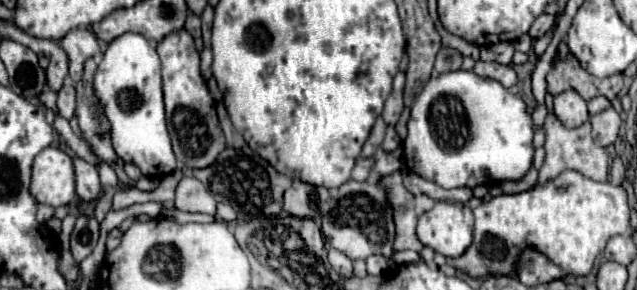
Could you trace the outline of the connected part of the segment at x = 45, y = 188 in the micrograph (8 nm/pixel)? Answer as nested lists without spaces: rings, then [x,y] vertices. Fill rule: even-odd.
[[[46,147],[40,151],[32,165],[30,193],[38,203],[50,207],[70,203],[76,195],[72,157],[58,147]]]

